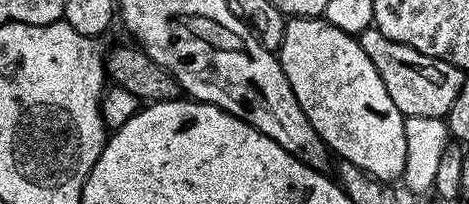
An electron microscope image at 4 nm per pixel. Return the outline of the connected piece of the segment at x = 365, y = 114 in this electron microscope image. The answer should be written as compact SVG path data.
M298 16L285 25L279 59L283 74L287 74L287 82L291 82L291 90L295 90L299 106L303 106L303 114L307 114L311 126L315 126L324 138L330 153L337 155L338 152L341 160L359 166L359 170L371 174L376 180L400 181L403 166L407 166L406 116L395 102L391 102L391 94L387 94L387 86L383 86L379 70L375 70L375 66L371 66L371 58L363 54L360 39L331 26L324 18Z

